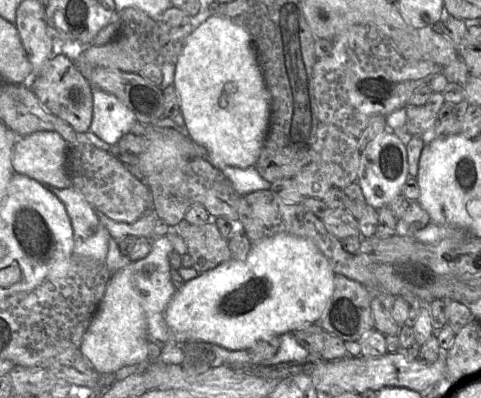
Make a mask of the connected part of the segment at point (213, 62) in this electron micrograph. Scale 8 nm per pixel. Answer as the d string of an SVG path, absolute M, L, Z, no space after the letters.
M199 16L194 19L195 27L175 63L173 83L179 95L185 128L190 139L205 150L211 160L239 169L254 167L269 129L271 97L252 39L244 28L226 18Z

